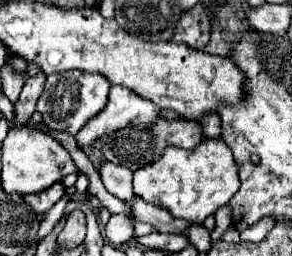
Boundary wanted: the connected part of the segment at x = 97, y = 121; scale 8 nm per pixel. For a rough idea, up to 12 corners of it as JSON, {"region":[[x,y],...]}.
{"region":[[113,85],[105,109],[75,141],[89,147],[127,125],[151,125],[159,109]]}

